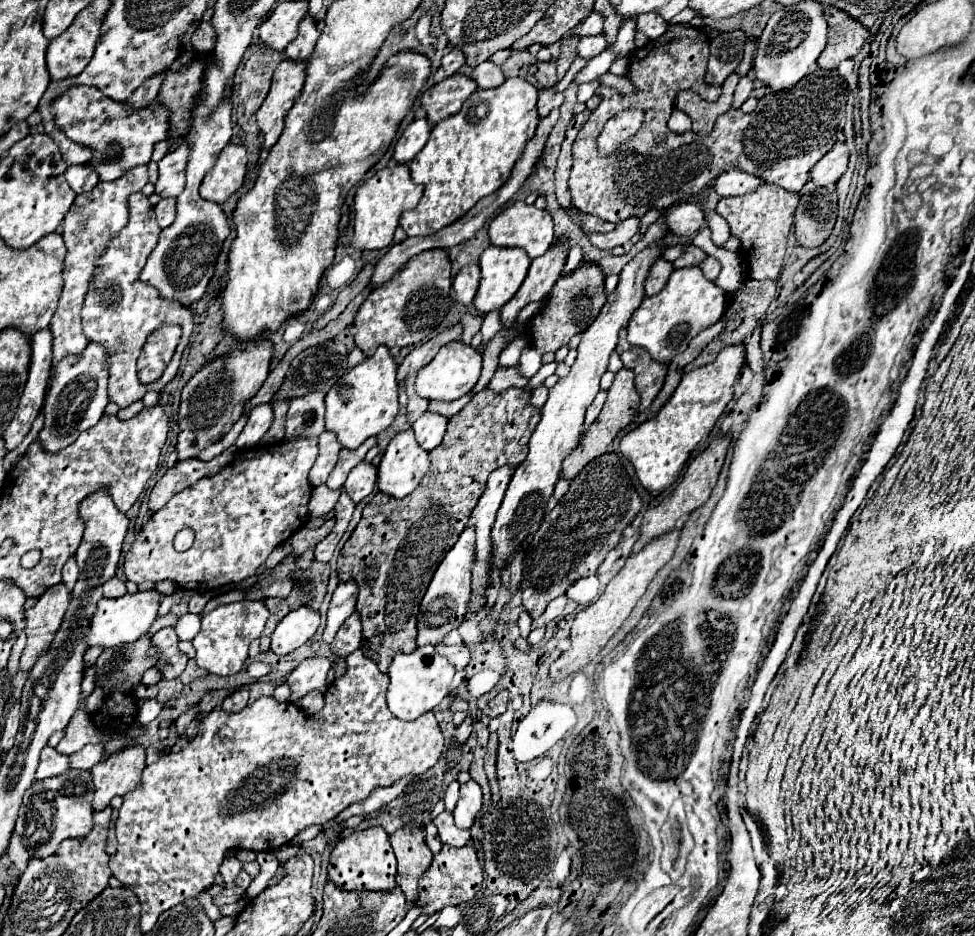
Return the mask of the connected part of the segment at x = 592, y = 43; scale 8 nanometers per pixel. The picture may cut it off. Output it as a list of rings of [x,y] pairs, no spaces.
[[[597,34],[597,36],[585,36],[579,40],[577,44],[577,54],[581,58],[593,58],[599,52],[603,52],[607,48],[607,38],[605,34]]]

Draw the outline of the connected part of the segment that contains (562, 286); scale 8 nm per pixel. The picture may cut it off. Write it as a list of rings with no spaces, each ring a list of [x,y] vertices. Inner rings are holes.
[[[581,262],[581,266],[575,268],[571,274],[561,276],[547,294],[541,310],[527,320],[523,336],[529,340],[529,346],[533,346],[539,354],[555,352],[561,346],[565,346],[573,334],[585,332],[593,324],[607,300],[603,280],[603,268],[595,262]]]

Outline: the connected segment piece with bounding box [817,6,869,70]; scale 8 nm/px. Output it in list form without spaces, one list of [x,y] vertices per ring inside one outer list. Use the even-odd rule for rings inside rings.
[[[823,6],[823,12],[829,24],[829,42],[821,52],[817,64],[827,70],[835,70],[841,60],[859,54],[861,46],[869,38],[869,30],[835,6]]]

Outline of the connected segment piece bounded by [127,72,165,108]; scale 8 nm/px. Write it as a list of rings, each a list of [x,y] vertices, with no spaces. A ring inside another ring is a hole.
[[[157,72],[157,74],[153,74],[153,76],[149,76],[135,92],[133,92],[133,96],[127,100],[131,106],[135,106],[135,108],[143,108],[143,106],[147,106],[155,96],[157,96],[157,92],[159,92],[159,88],[161,88],[161,82],[163,82],[163,72]]]

